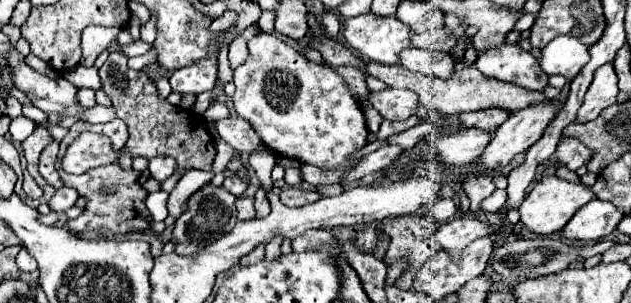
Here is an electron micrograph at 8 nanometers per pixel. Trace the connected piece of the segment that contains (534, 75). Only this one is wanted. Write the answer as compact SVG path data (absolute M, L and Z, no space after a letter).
M501 45L497 49L487 49L477 57L477 69L487 79L507 81L529 91L543 91L549 77L541 71L537 59L523 51L519 45Z

